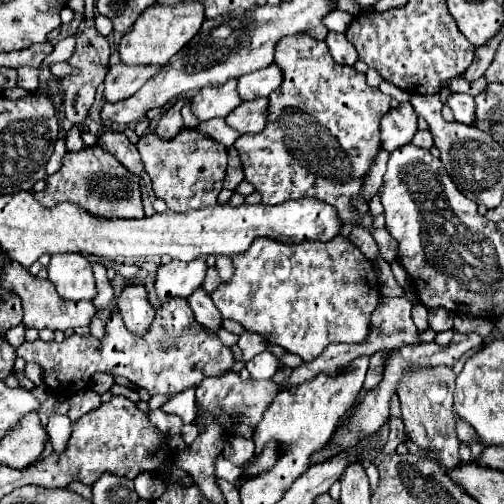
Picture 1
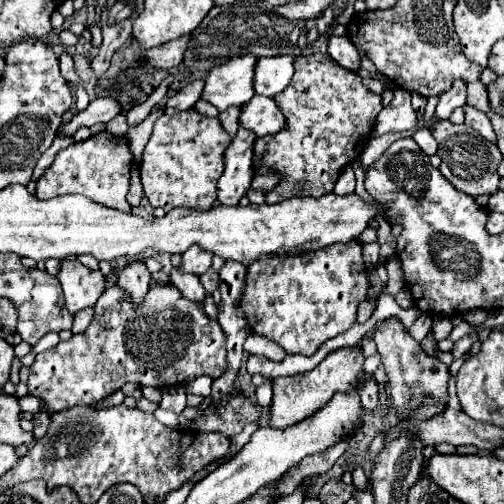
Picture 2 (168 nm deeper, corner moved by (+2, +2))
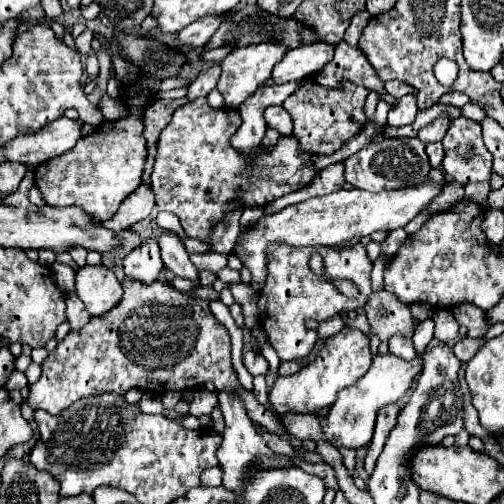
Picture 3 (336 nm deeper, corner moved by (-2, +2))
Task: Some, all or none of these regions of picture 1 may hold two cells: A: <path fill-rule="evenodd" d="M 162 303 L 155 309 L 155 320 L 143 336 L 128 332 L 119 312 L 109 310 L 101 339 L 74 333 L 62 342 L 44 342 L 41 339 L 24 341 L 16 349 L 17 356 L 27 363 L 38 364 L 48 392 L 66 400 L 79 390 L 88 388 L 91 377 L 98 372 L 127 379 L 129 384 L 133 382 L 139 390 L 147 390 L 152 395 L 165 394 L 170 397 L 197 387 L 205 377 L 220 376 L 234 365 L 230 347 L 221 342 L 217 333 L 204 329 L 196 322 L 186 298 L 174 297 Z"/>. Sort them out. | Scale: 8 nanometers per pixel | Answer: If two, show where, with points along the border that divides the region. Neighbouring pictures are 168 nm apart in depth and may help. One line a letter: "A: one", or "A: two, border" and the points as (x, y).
A: one

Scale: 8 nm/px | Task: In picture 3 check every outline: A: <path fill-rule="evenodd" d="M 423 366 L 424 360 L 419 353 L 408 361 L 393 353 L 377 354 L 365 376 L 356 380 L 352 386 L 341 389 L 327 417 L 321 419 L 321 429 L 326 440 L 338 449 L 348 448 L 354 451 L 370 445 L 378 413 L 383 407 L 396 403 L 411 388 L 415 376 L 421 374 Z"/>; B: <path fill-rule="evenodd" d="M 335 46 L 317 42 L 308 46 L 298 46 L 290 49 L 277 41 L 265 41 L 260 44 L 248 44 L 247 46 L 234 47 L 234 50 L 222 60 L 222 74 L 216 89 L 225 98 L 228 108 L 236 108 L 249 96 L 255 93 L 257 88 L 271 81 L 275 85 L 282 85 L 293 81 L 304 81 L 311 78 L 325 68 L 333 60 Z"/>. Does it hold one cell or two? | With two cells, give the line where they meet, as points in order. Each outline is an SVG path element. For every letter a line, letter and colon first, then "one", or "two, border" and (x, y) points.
A: one
B: two, border (290, 49), (272, 68), (270, 80)

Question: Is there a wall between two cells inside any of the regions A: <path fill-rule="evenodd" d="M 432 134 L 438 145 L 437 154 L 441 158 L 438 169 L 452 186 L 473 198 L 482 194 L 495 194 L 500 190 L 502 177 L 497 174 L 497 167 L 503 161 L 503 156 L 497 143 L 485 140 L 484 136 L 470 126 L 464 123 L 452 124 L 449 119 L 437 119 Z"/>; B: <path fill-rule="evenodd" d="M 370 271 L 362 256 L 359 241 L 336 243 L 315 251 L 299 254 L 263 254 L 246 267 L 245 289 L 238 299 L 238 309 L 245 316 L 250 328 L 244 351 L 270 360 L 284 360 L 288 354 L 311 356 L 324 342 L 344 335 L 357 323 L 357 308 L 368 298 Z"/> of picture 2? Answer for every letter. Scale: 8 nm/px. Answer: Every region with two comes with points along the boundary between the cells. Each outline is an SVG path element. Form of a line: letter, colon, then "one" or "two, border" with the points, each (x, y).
A: one
B: two, border (250, 331), (252, 330), (255, 333), (272, 339), (286, 354)

